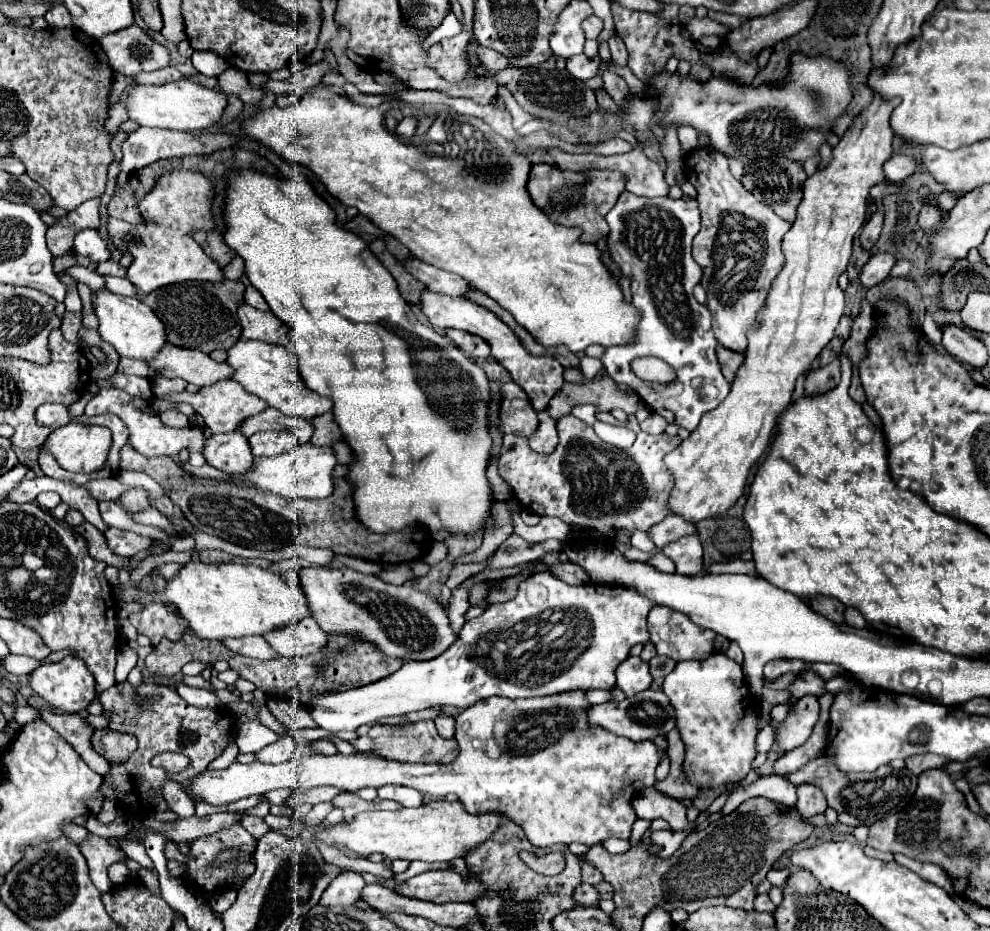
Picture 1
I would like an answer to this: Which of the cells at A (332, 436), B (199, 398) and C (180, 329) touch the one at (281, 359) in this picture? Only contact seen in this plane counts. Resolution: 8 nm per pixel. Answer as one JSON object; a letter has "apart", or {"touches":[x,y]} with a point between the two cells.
{"A":{"touches":[321,414]},"B":{"touches":[251,392]},"C":{"touches":[234,343]}}

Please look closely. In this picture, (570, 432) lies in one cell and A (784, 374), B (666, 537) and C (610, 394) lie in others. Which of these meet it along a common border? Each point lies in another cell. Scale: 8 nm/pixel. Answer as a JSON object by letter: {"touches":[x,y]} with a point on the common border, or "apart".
{"A":{"touches":[672,475]},"B":{"touches":[659,522]},"C":{"touches":[562,417]}}

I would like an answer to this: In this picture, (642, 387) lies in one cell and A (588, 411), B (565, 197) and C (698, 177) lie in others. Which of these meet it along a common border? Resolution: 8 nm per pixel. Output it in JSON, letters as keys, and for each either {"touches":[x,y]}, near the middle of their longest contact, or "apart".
{"A":"apart","B":{"touches":[609,211]},"C":{"touches":[693,240]}}

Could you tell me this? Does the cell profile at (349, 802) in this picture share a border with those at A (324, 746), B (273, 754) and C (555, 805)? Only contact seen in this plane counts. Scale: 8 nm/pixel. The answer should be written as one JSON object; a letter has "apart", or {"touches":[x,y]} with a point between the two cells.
{"A":"apart","B":"apart","C":{"touches":[348,791]}}

